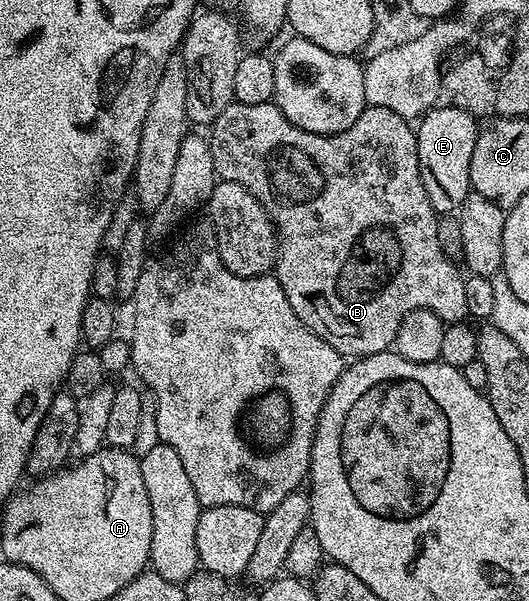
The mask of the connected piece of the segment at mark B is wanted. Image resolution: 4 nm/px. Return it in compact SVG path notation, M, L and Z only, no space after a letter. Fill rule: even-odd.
M236 101L228 105L226 111L222 111L222 115L218 115L218 119L212 122L210 144L217 178L222 181L238 182L267 209L276 227L278 238L274 276L278 279L282 291L286 291L286 299L290 299L290 307L294 307L294 315L298 315L298 319L302 319L302 323L310 331L314 331L314 335L326 339L330 347L334 347L342 355L347 355L352 359L369 357L375 353L387 353L396 344L398 327L402 319L414 309L434 311L434 315L438 315L446 323L460 323L468 317L466 291L464 290L465 274L461 272L453 258L444 254L442 243L438 243L438 227L436 226L438 214L426 195L426 187L422 187L416 129L408 119L395 114L387 107L369 105L362 111L362 115L358 115L358 119L354 119L354 123L346 131L330 134L311 133L290 123L286 115L282 115L280 108L272 101L253 105Z

